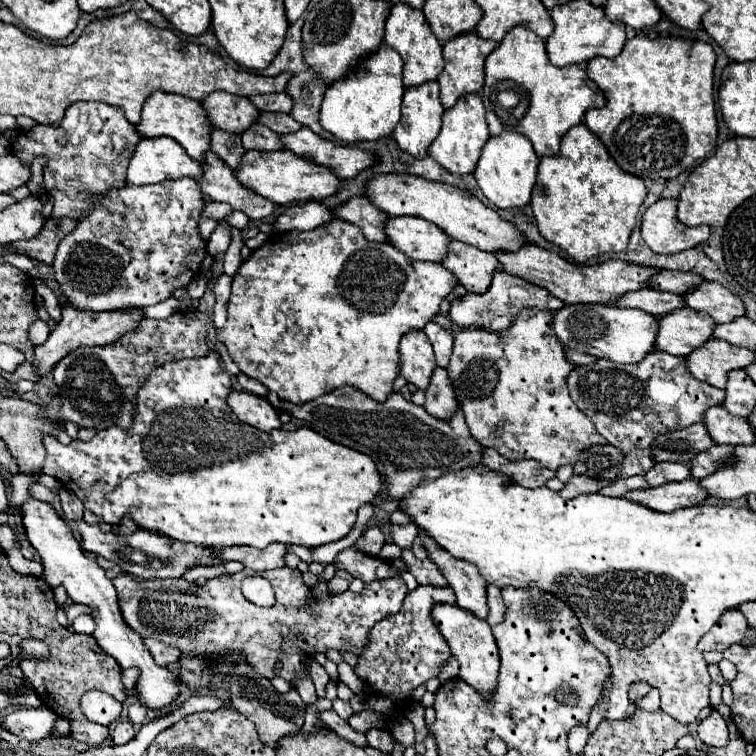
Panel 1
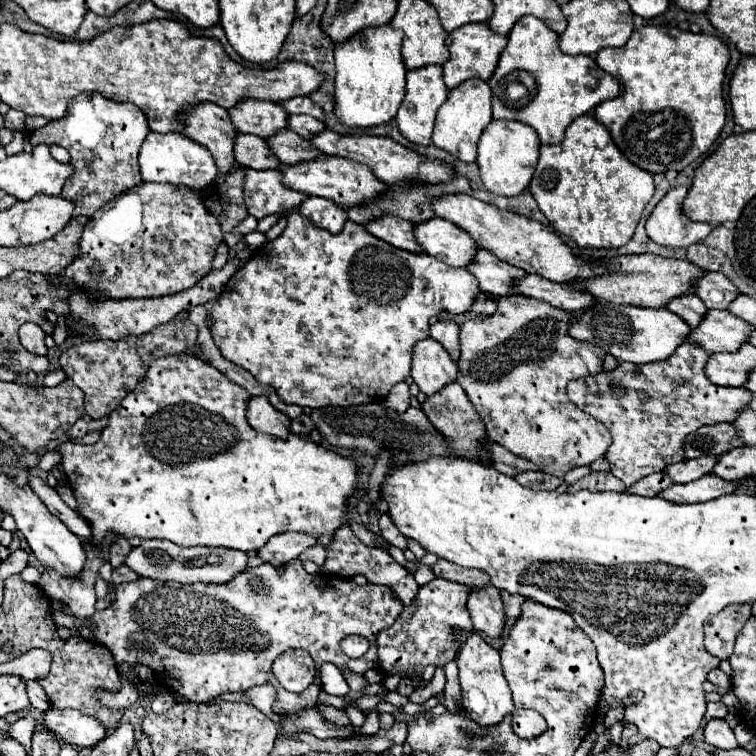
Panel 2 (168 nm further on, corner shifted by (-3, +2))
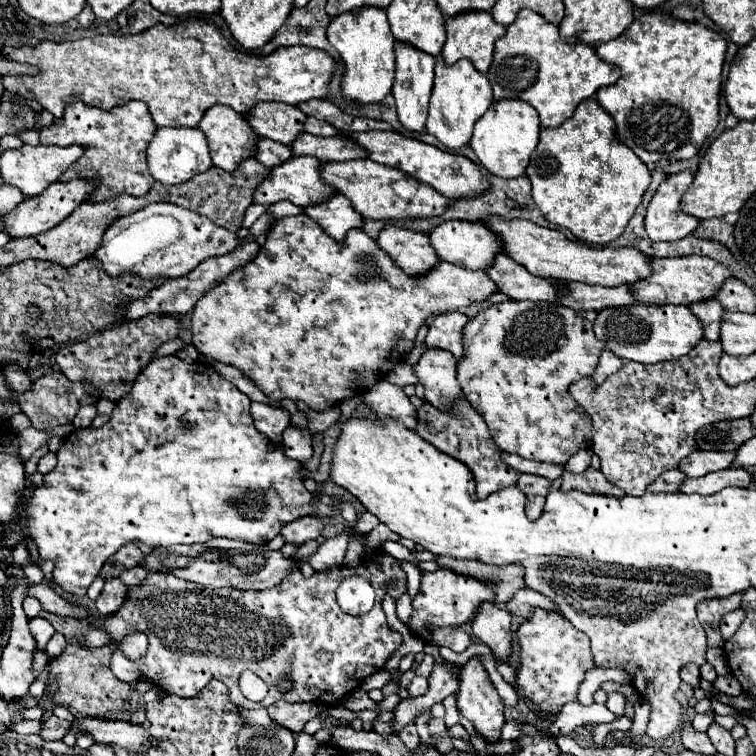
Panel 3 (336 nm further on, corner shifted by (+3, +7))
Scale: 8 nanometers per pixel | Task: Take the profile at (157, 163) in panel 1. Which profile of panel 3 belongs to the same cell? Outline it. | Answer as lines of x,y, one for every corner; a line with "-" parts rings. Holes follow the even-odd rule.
175,127
175,129
157,129
155,137
149,143
147,149
147,163
151,169
151,175
165,183
165,185
177,185
189,181
193,175
203,173
213,167
207,137
201,129
189,129
189,127

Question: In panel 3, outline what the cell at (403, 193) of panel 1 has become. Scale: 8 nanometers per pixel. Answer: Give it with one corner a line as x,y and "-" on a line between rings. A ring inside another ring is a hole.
483,221
493,233
503,239
503,253
519,261
527,271
539,277
553,277
559,281
579,281
587,285
617,287
623,283
635,283
649,277
651,257
637,247
591,247
583,241
571,241
561,231
545,229
529,221

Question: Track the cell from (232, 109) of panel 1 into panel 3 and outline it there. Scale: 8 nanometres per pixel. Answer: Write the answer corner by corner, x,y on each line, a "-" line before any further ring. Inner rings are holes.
259,103
251,113
243,115
249,125
253,125
259,137
279,141
283,145
293,145
293,141
303,133
303,123
307,115
299,107
287,103

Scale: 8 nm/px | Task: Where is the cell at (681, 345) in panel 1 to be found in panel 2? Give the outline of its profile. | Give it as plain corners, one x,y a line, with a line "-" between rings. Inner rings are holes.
707,310
703,320
697,328
689,332
689,336
683,342
697,344
705,352
733,352
737,346
747,342
749,332
753,332
747,322
741,322
741,318
725,312
725,310

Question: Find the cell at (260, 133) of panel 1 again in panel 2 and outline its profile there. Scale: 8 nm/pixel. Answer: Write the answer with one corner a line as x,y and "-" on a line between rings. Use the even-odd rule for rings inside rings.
287,128
269,136
267,146
283,164
313,160
321,154
315,146
311,146
307,140
303,140
301,136
297,136
293,130
287,130

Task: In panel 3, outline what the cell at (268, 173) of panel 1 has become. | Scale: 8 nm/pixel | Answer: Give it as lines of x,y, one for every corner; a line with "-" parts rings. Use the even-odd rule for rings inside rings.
353,159
345,163
323,163
321,175
327,183
333,183
339,193
351,199
353,207
365,219
381,219
381,221
431,219
431,217
441,215
451,205
451,199
443,197
433,187
420,183
395,167
387,167
371,159

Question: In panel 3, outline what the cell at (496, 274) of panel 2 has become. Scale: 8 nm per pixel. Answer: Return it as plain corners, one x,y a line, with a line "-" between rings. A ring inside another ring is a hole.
499,253
495,265
487,269
487,275
499,285
499,291
511,299
527,299
527,301
549,301
555,303
557,299
557,279
545,279
531,275
523,265

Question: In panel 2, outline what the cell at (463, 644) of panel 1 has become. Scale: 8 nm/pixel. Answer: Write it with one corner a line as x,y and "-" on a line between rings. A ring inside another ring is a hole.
469,632
461,636
459,650
457,650
457,666
459,666
459,682
463,690
463,708
471,710
473,720
477,720
481,726
491,726
499,724
501,718
509,712
515,710
511,702
511,690
505,682
503,670
501,670
501,660
499,660
499,650
489,646
481,634

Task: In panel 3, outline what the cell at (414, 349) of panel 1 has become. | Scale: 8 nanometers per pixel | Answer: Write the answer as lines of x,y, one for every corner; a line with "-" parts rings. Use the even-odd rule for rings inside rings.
425,349
415,373
425,387
425,399
439,411
451,411
455,401
463,397
457,381
457,361
443,349

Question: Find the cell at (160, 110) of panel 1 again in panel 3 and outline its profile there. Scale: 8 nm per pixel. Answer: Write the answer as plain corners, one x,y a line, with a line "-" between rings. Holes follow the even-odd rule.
211,107
203,115
199,129
205,133
211,147
213,165
219,169
231,173
241,161
255,155
255,143
259,137
247,119
231,107

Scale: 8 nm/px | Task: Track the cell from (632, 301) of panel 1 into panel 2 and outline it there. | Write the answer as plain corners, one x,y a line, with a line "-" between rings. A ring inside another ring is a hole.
683,294
683,296
675,296
673,300
669,300
665,304
667,310
671,310
673,314
677,314
681,320
685,320
689,326
697,326
697,322
701,320
701,314
705,314
705,304
693,294

